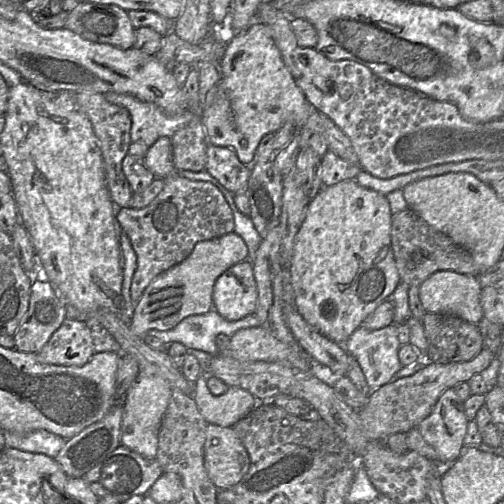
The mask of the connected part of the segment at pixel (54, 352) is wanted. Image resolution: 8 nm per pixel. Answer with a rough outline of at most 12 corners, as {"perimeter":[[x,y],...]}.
{"perimeter":[[66,318],[37,354],[41,363],[82,366],[95,329]]}

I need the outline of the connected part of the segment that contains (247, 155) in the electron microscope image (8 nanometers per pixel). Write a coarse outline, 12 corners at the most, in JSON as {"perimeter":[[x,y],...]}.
{"perimeter":[[268,25],[231,36],[201,114],[208,144],[251,166],[285,123],[359,164],[304,96]]}

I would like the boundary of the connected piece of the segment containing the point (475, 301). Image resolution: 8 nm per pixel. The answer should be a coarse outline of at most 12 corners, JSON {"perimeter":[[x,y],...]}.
{"perimeter":[[440,270],[419,285],[426,312],[483,318],[475,275]]}

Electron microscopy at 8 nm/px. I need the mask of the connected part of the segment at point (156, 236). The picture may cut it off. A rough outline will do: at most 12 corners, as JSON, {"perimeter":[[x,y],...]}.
{"perimeter":[[176,171],[117,208],[137,256],[134,305],[196,243],[234,230],[210,182]]}

